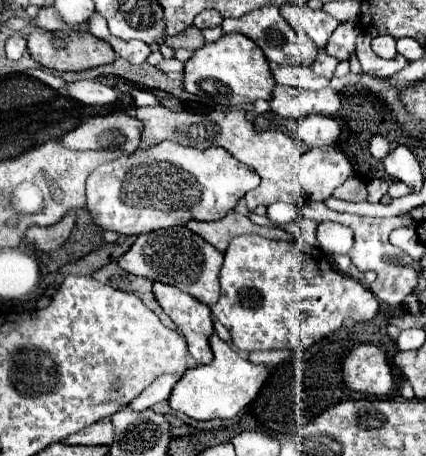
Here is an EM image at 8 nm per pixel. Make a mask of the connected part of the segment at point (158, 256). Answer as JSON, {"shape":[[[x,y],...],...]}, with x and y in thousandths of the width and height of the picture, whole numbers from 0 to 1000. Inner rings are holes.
{"shape":[[[404,498],[385,507],[357,507],[357,511],[324,515],[315,537],[277,568],[277,581],[310,603],[347,607],[357,616],[376,616],[390,625],[413,625],[418,634],[451,647],[469,664],[498,673],[516,651],[512,594],[521,586],[521,568],[526,559],[507,542],[460,520],[460,511],[451,511],[446,502]]]}

